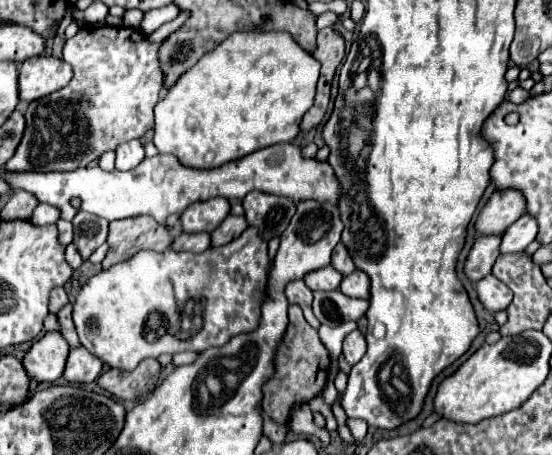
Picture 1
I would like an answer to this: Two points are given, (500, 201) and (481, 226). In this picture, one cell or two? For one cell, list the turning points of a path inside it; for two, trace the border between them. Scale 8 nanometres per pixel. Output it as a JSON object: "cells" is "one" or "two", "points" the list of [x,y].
{"cells":"one","points":[[488,213]]}

